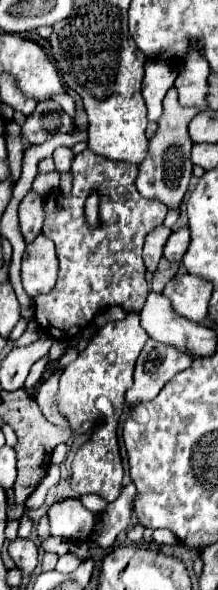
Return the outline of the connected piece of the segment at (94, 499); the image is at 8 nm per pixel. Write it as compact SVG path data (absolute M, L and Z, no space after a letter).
M83 495L83 497L79 497L79 499L81 499L81 503L83 503L89 511L93 511L93 513L101 513L101 511L107 507L107 501L101 499L101 497L97 497L97 495Z

